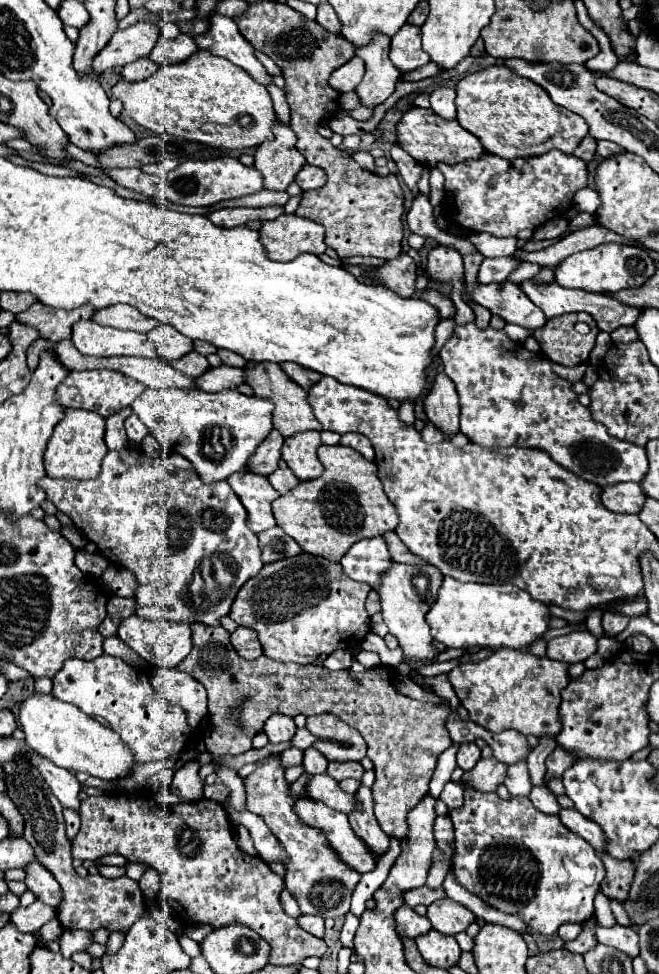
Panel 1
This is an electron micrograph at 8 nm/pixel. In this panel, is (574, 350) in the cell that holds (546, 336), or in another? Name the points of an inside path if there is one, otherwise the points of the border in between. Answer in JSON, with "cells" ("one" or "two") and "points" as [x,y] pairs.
{"cells":"one","points":[[567,348]]}

